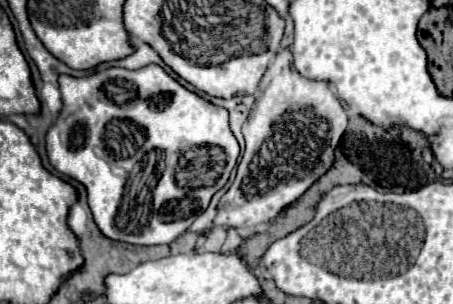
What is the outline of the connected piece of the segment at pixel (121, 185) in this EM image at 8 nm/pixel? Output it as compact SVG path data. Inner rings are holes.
M150 64L144 66L140 70L126 70L126 68L108 68L102 72L96 72L92 76L86 78L72 78L72 76L62 76L58 78L60 82L60 92L62 92L62 100L64 100L64 110L58 116L58 120L54 122L54 126L48 130L46 134L46 148L48 148L48 158L52 162L52 166L60 172L64 172L70 178L76 178L78 182L82 182L88 190L88 204L90 210L94 214L94 222L98 224L98 228L102 230L104 236L112 238L112 240L120 240L120 242L128 242L128 244L146 244L146 246L154 246L154 244L172 244L176 242L188 228L190 224L202 214L206 212L212 196L224 188L224 184L230 178L230 172L236 166L238 154L240 154L240 146L238 140L234 138L230 124L228 124L228 110L220 108L208 100L204 100L202 96L198 96L196 92L190 92L188 88L184 88L178 80L174 80L162 66ZM104 144L120 144L120 150L116 150L118 154L108 154L108 158L104 158ZM156 160L164 160L164 168L158 174L158 182L156 182Z

